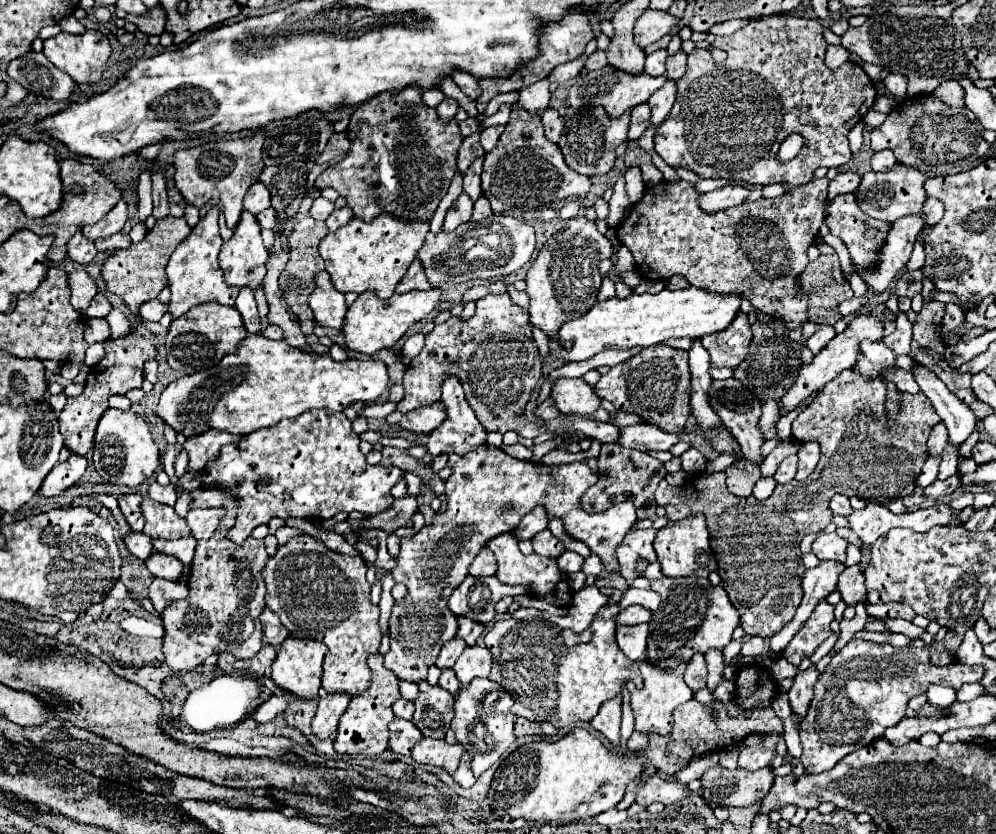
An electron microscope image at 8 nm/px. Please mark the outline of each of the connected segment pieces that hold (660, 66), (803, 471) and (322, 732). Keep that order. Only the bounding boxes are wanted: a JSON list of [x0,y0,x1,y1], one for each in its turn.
[[646,49,668,77],[796,443,820,481],[312,695,350,739]]

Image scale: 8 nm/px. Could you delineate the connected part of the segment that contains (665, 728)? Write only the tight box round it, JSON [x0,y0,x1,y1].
[628,661,692,735]

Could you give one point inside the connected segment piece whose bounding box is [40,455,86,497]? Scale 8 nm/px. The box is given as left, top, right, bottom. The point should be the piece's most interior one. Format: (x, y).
(67, 474)

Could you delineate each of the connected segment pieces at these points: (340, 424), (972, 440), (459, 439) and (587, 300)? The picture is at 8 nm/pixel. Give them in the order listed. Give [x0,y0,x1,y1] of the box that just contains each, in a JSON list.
[[202,411,404,545],[960,431,980,459],[426,377,486,459],[526,217,612,339]]

